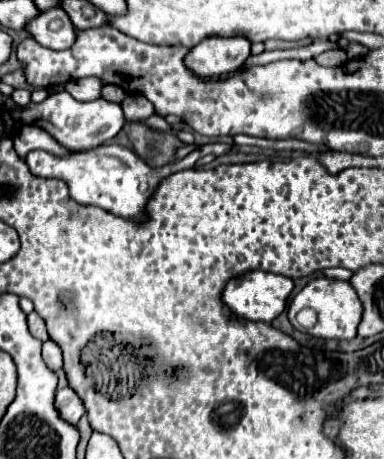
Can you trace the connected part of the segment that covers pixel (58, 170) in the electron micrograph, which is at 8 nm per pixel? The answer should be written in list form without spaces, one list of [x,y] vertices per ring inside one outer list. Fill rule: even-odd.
[[[207,143],[201,149],[193,151],[189,157],[175,161],[173,165],[155,169],[149,167],[139,155],[135,155],[131,149],[121,147],[121,145],[99,145],[87,151],[75,151],[69,153],[65,157],[57,157],[49,151],[31,151],[25,161],[31,169],[33,175],[37,177],[53,177],[53,179],[63,179],[69,187],[69,195],[83,205],[97,205],[103,207],[105,211],[111,211],[113,215],[125,217],[125,219],[133,219],[133,221],[143,221],[145,219],[145,203],[151,199],[157,183],[165,177],[171,175],[175,171],[181,169],[191,169],[195,167],[195,163],[203,157],[203,155],[223,155],[227,153],[231,147],[225,143]]]

